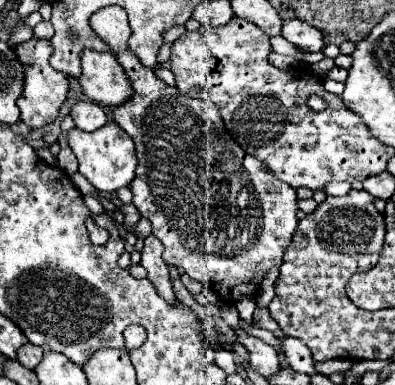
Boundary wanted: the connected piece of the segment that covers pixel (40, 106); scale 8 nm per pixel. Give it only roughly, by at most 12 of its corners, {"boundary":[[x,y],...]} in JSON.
{"boundary":[[50,40],[16,46],[24,88],[16,102],[30,128],[56,120],[70,90],[50,66]]}

